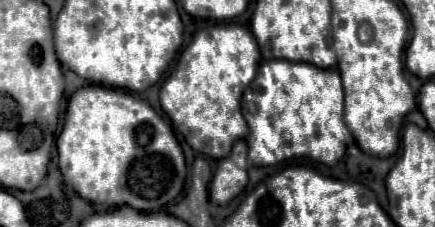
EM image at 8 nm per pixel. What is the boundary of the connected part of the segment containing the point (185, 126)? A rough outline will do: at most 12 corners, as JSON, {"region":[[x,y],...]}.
{"region":[[243,25],[193,35],[159,93],[193,149],[223,159],[247,135],[257,75]]}

